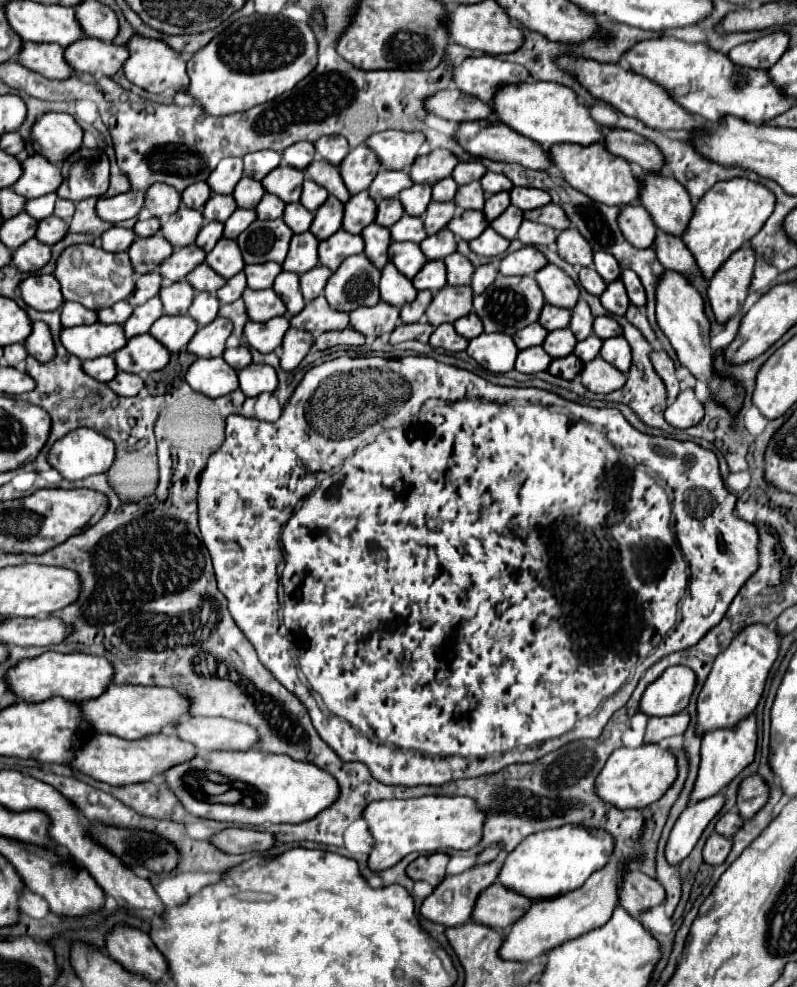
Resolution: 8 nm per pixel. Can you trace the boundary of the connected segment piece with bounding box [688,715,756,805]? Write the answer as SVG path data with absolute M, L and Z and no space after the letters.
M754 715L742 719L734 729L716 729L714 733L706 733L700 747L700 765L694 789L688 797L688 805L692 801L702 801L704 797L712 797L720 793L748 763L754 761L756 753L756 719Z

